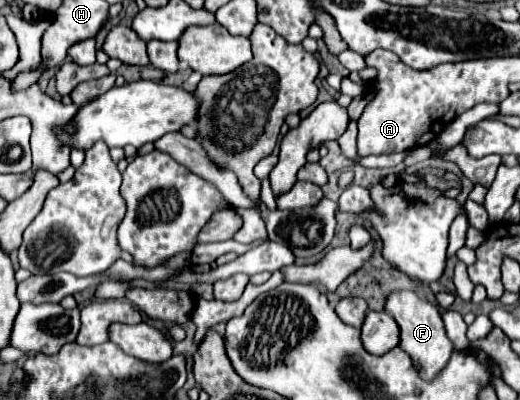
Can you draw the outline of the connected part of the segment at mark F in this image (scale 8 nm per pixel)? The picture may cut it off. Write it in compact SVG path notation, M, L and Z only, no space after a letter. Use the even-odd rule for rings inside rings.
M399 291L399 293L389 295L389 299L385 303L385 311L389 315L393 315L393 319L399 323L399 329L401 329L399 347L411 357L413 367L417 369L419 377L423 381L433 381L445 369L445 365L449 363L449 359L453 355L453 343L449 341L449 337L445 333L445 325L443 325L437 305L421 299L413 291Z

